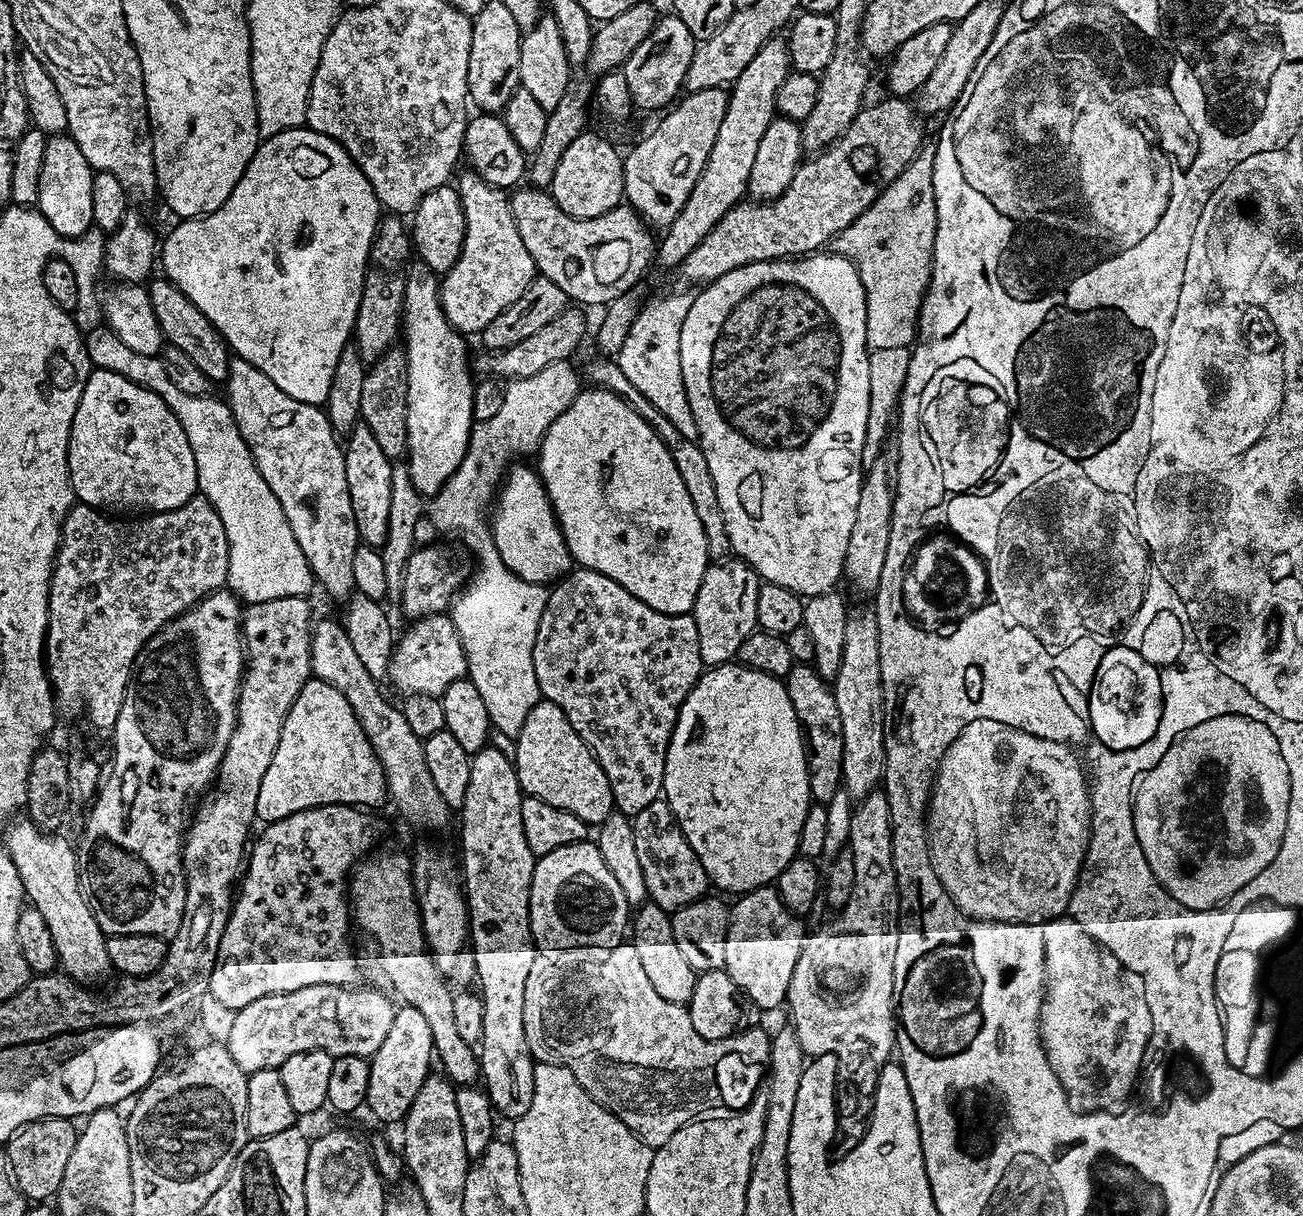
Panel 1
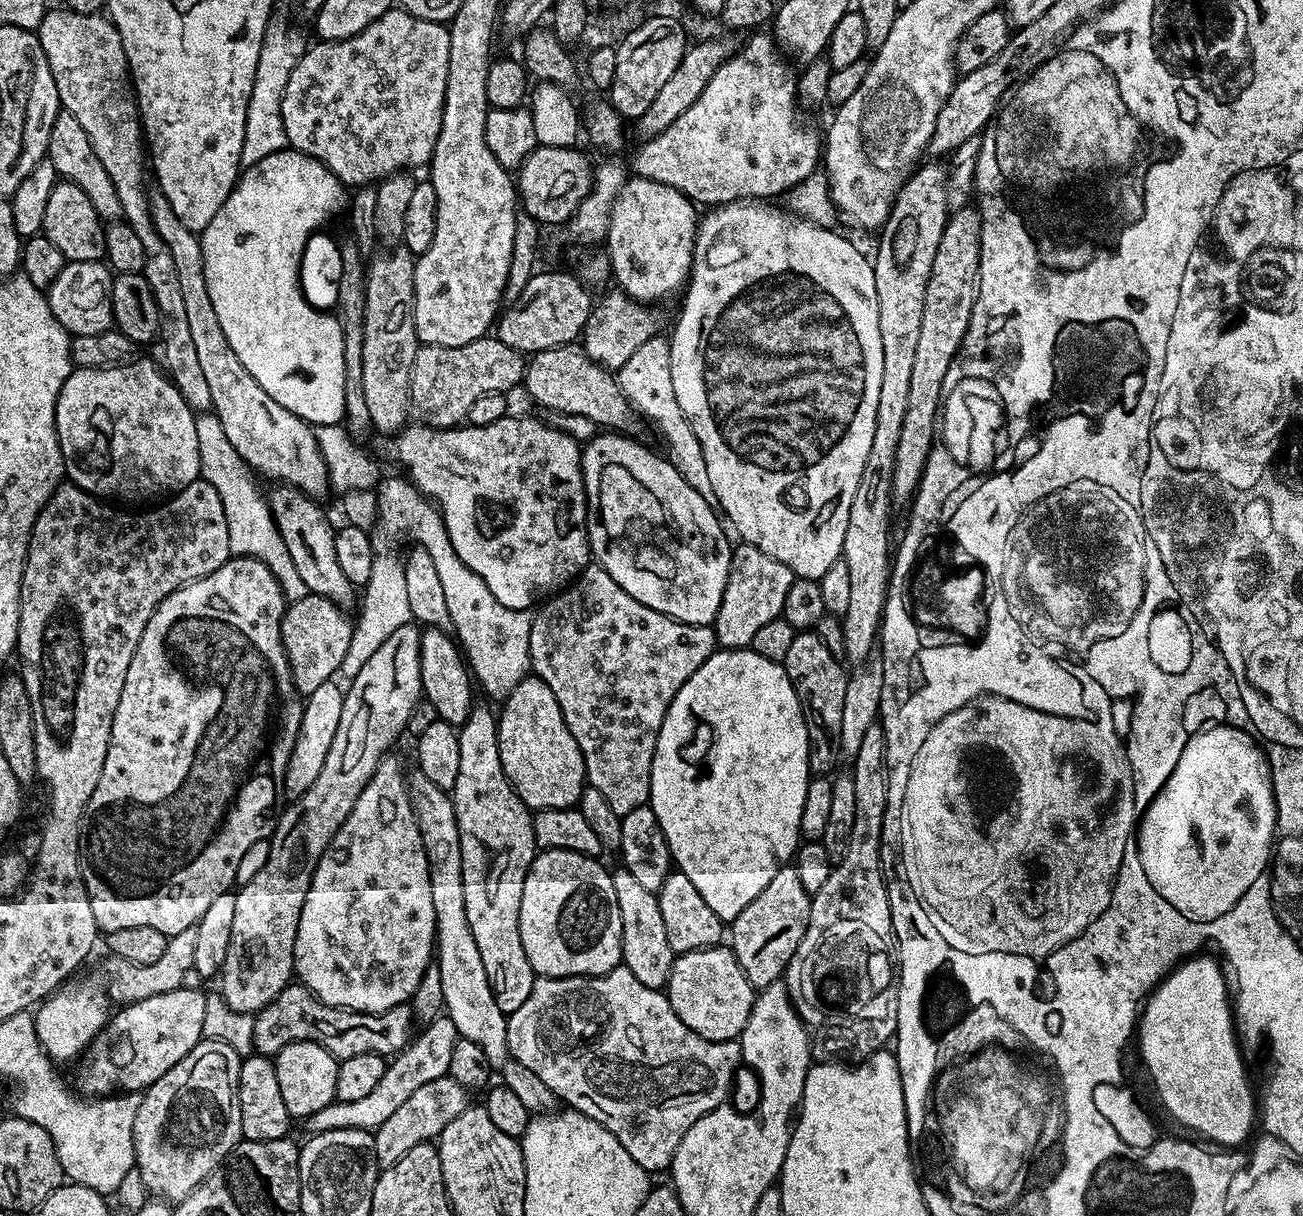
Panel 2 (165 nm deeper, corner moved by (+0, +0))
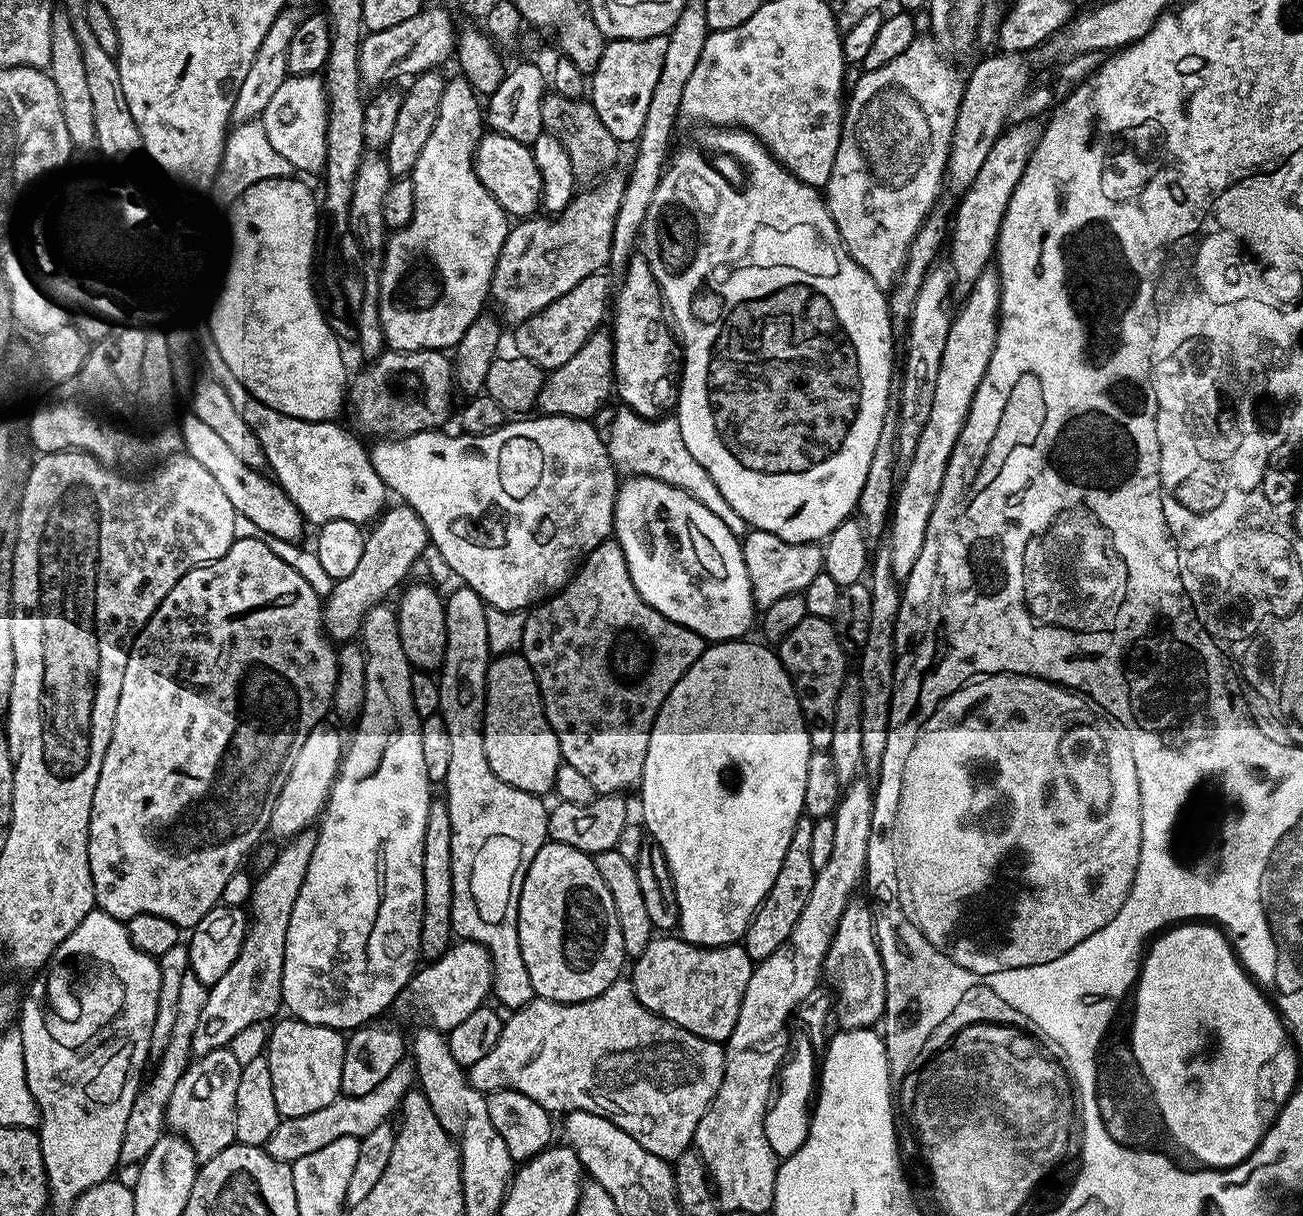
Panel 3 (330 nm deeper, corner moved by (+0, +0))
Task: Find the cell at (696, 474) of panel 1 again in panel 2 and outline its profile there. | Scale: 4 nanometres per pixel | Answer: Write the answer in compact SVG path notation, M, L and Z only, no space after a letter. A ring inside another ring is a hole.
M579 343L554 346L535 353L527 361L522 388L542 407L555 414L581 416L601 429L615 430L620 434L636 434L640 428L638 413L622 394L619 379L609 369L590 359Z

